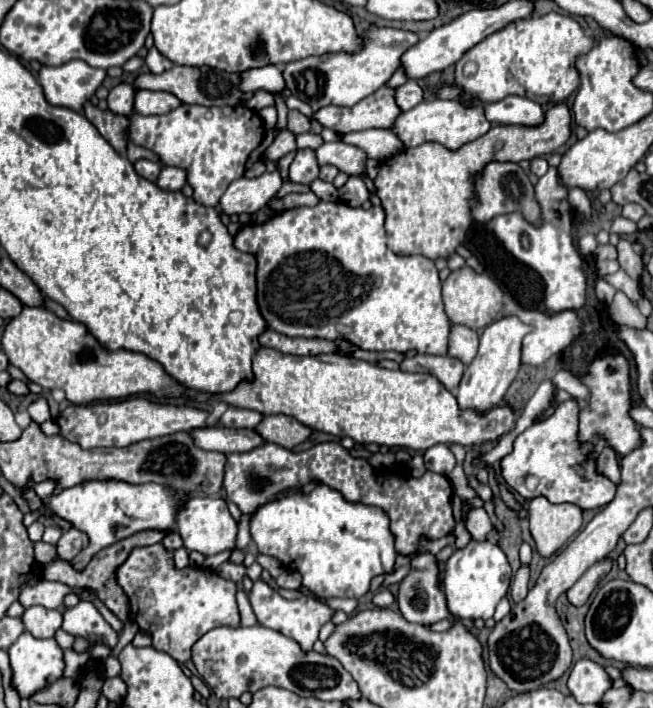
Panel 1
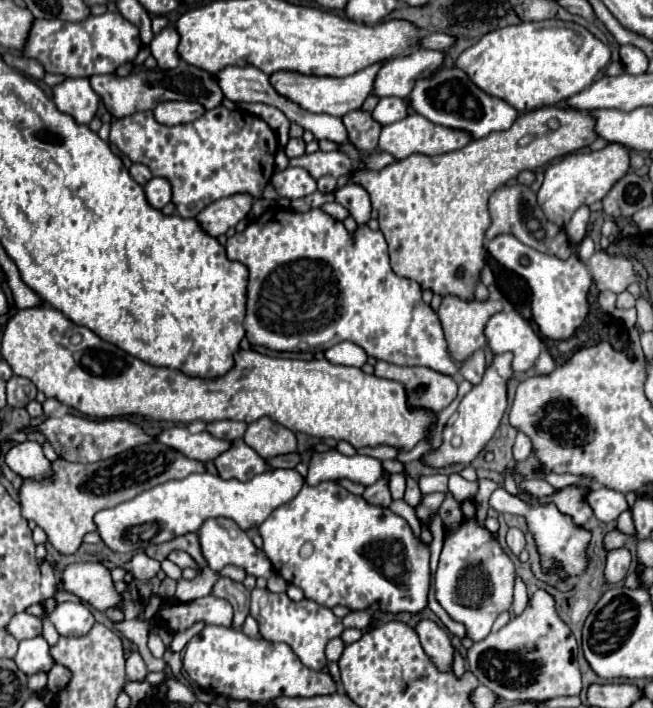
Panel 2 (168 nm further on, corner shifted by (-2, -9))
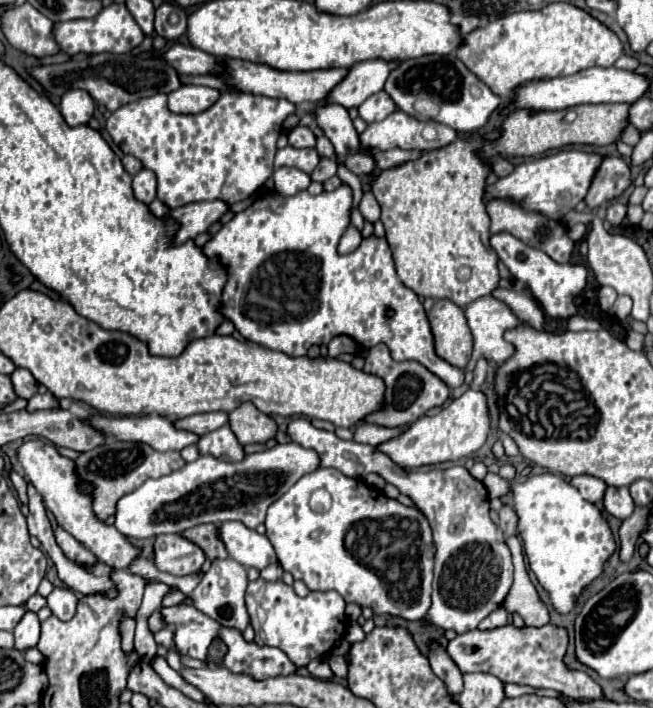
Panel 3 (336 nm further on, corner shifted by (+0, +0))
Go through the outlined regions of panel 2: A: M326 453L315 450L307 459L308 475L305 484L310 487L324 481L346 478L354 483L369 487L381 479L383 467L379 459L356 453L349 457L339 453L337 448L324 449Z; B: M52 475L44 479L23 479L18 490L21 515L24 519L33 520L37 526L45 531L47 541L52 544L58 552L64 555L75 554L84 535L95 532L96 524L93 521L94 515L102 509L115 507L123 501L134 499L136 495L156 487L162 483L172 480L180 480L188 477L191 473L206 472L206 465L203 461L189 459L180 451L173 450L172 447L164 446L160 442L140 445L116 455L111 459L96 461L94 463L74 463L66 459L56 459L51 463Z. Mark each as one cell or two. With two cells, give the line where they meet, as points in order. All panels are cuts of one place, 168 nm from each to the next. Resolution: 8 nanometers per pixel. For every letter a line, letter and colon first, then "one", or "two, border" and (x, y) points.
A: one
B: one

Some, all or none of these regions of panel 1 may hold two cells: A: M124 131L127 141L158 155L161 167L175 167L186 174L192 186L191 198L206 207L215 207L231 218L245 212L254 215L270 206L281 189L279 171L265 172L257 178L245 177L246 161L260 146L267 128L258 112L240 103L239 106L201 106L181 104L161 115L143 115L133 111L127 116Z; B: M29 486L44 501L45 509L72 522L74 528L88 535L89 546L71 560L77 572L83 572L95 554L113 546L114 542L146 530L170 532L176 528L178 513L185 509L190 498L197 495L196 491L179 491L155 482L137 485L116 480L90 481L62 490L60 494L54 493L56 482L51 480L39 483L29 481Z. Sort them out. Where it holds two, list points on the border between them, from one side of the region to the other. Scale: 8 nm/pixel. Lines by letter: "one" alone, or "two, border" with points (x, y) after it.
A: two, border (244, 177), (237, 177), (226, 187), (219, 198), (217, 207)
B: one

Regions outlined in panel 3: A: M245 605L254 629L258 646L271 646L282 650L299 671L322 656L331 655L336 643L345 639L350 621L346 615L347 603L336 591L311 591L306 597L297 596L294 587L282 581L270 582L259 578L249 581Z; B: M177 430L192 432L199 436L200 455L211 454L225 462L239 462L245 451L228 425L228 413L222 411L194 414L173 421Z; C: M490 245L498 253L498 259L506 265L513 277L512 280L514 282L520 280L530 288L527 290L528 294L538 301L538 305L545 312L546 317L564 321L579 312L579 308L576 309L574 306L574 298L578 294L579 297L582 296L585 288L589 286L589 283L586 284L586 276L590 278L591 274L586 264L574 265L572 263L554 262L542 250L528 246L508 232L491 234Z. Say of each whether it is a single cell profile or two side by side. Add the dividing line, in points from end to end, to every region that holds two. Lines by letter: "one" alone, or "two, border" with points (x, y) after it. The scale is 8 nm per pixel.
A: one
B: two, border (226, 425), (221, 425), (216, 429), (203, 433), (199, 437)
C: one

